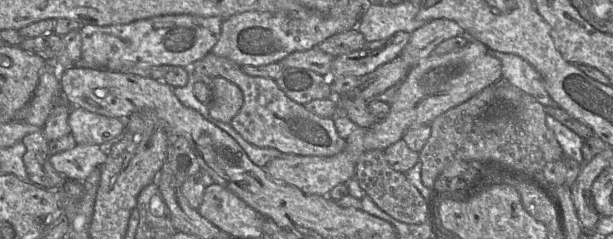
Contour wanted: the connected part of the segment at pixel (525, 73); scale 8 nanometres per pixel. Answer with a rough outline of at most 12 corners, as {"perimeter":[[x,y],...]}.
{"perimeter":[[490,49],[501,81],[544,107],[558,107],[541,75],[526,60]]}

